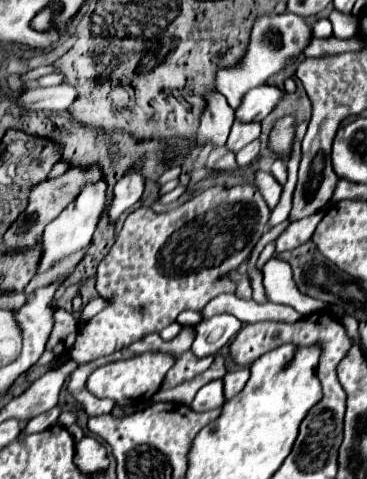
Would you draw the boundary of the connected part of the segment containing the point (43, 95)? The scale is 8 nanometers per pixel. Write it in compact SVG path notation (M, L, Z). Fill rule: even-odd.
M62 83L58 87L28 87L18 99L20 105L28 109L50 109L50 111L68 111L76 101L78 91Z

